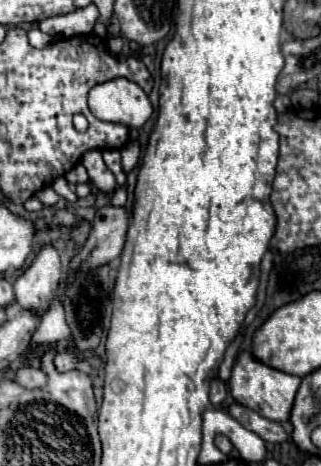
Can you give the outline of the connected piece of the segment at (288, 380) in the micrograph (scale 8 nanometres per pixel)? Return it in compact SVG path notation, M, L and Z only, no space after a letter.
M240 352L236 358L236 364L232 368L228 386L230 386L230 394L234 396L234 400L240 402L242 406L256 410L258 414L262 414L270 420L286 422L290 416L290 410L292 410L292 404L294 404L294 396L300 386L300 378L262 364L250 352Z

